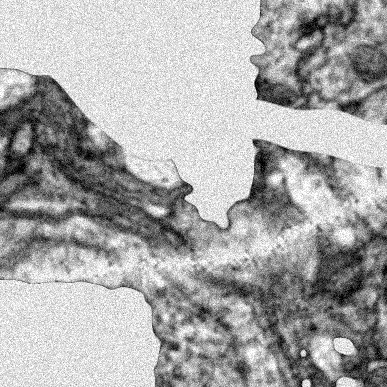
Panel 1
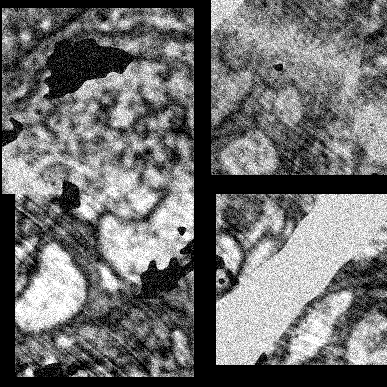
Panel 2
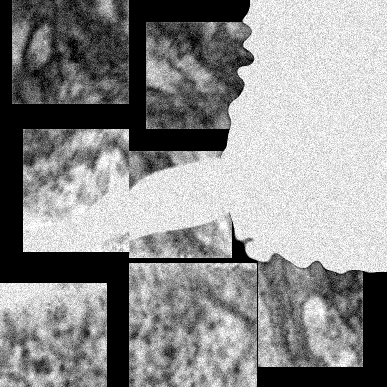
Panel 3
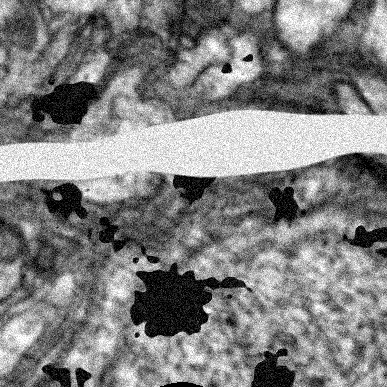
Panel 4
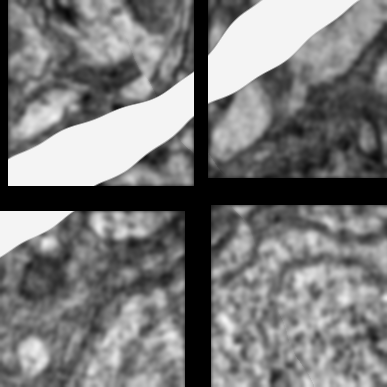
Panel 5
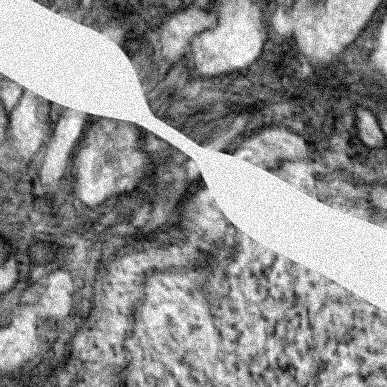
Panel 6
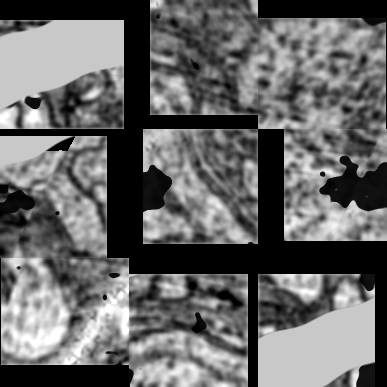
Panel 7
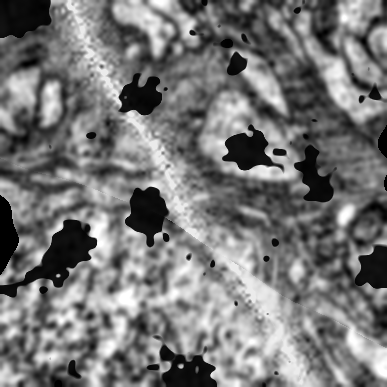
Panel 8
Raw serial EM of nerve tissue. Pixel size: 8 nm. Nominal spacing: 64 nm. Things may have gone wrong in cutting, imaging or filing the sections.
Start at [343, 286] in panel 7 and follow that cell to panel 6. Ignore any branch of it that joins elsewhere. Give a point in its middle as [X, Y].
[241, 33]

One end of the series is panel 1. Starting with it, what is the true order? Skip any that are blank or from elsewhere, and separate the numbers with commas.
1, 5, 2, 6, 3, 4, 8, 7

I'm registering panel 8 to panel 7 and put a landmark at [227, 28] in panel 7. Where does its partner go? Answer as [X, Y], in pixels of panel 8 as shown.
[200, 76]

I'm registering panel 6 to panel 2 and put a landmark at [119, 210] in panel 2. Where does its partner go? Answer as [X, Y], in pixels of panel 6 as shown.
[302, 5]

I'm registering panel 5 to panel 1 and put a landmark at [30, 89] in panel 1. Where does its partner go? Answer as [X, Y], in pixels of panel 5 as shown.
[372, 87]

